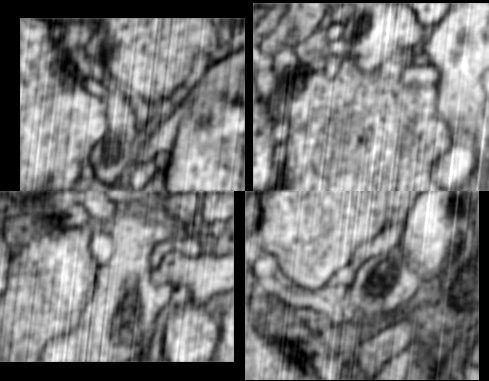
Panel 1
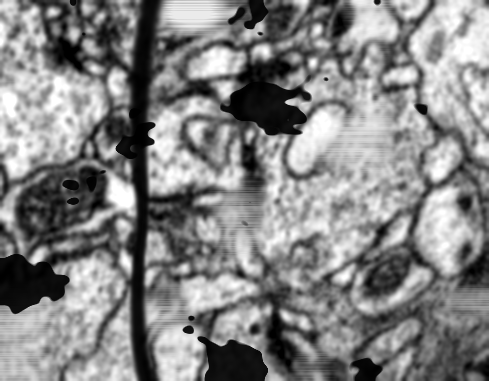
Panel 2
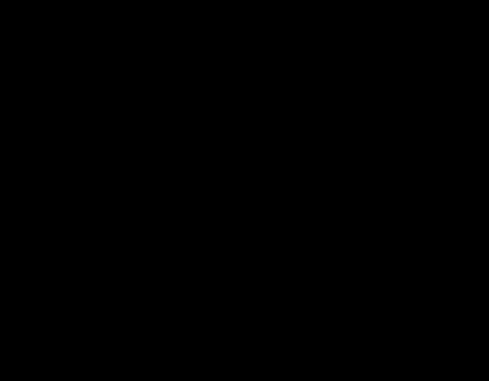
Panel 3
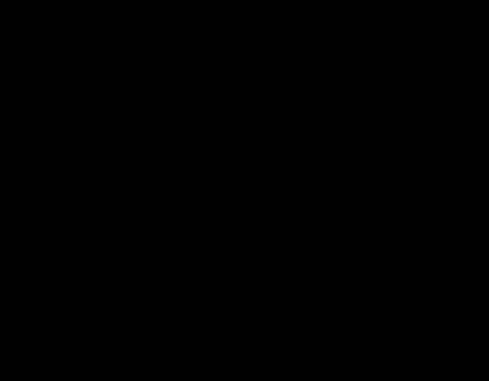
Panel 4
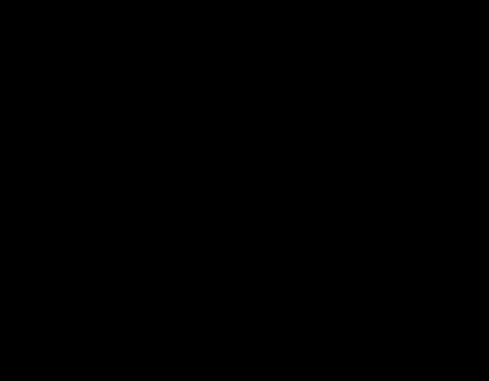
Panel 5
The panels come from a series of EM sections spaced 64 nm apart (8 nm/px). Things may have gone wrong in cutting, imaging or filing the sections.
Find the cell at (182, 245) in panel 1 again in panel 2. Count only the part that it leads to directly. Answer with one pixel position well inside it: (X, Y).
(185, 268)

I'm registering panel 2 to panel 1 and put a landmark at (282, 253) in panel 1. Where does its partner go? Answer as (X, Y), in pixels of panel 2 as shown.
(271, 256)

